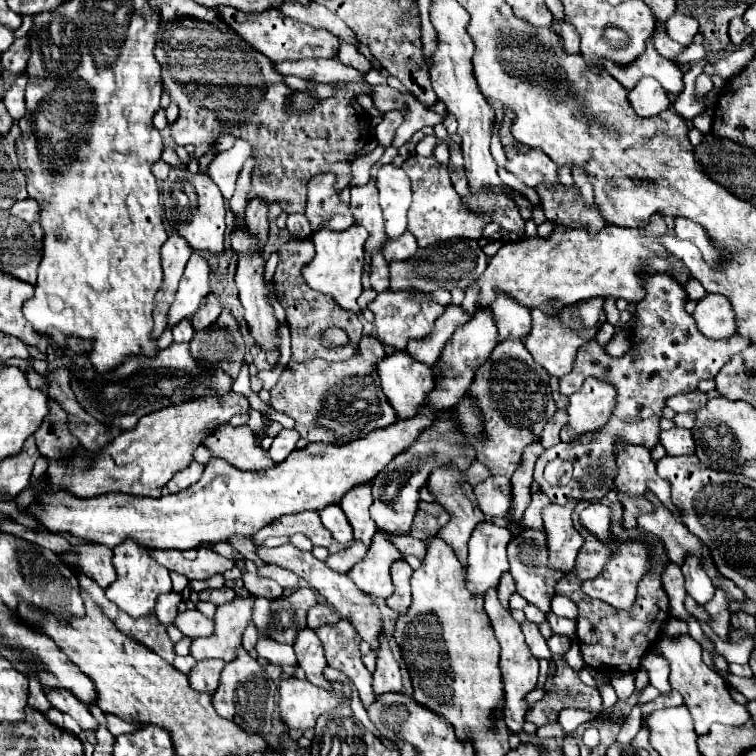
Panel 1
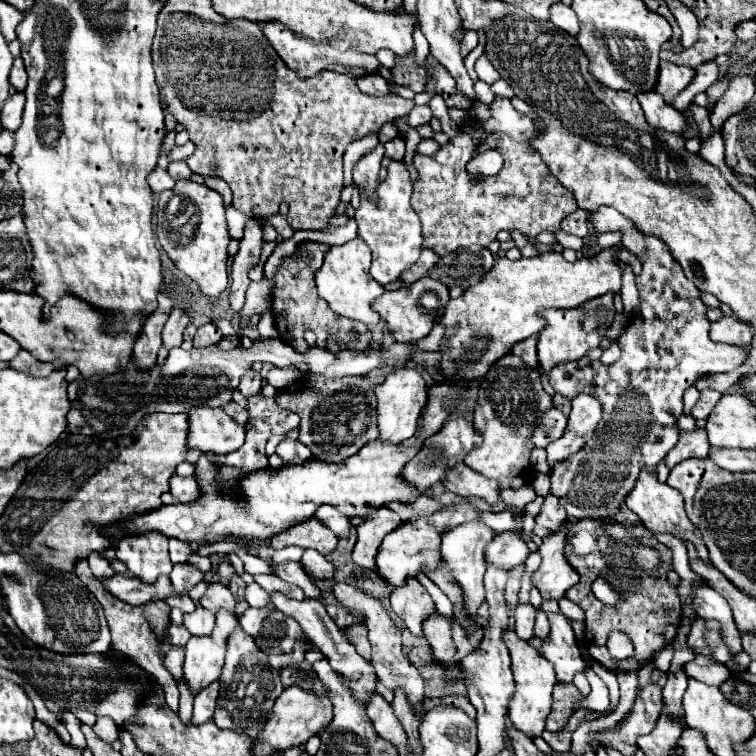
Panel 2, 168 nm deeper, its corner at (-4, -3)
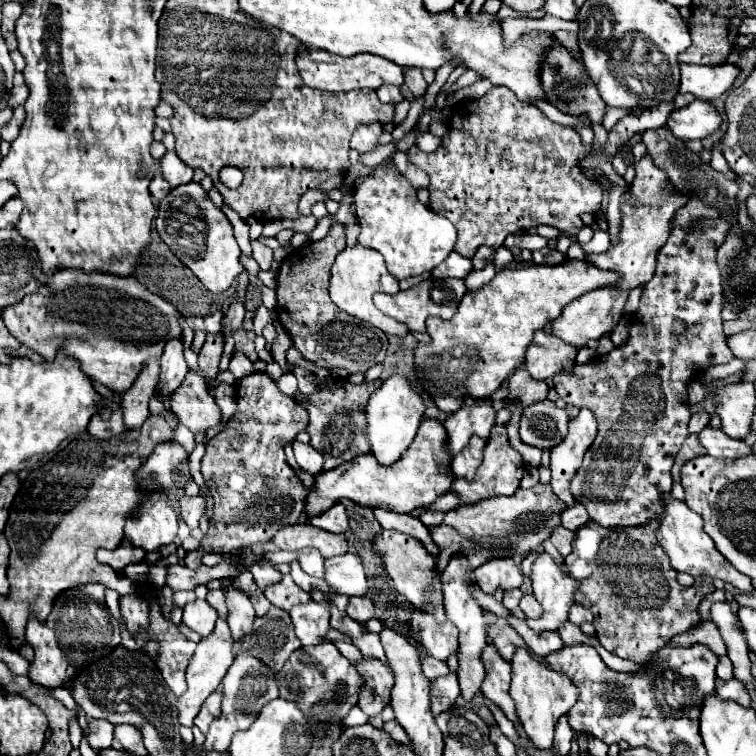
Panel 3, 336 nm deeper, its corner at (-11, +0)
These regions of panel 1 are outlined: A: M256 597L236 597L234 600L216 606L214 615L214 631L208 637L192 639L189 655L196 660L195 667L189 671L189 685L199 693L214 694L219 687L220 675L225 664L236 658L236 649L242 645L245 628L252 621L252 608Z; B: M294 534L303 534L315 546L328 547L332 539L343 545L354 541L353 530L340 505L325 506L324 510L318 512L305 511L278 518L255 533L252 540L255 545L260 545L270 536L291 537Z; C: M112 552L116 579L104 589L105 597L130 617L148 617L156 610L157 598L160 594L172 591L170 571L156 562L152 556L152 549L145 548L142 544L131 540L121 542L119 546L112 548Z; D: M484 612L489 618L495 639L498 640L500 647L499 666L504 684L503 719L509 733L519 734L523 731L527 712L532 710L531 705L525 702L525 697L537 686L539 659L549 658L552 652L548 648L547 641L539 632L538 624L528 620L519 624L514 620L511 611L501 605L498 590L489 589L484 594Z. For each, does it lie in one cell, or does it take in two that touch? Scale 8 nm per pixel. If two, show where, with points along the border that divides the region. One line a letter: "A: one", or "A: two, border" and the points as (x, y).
A: two, border (196, 662), (206, 658), (219, 658), (225, 663)
B: two, border (317, 512), (321, 523), (332, 538)
C: one
D: two, border (520, 624), (526, 646), (538, 659)

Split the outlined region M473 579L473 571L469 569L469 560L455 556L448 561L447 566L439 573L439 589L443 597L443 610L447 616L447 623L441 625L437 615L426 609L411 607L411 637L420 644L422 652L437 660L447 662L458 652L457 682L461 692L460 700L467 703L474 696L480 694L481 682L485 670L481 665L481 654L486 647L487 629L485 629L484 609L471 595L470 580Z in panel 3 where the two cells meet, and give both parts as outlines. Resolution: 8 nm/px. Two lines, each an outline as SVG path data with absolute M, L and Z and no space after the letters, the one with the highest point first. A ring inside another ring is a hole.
M455 556L448 561L447 566L439 573L439 589L443 597L443 610L447 621L458 630L457 638L459 643L457 682L461 692L460 700L467 703L474 696L480 694L481 682L485 670L481 665L481 654L486 647L487 629L485 629L484 609L471 595L470 580L473 579L473 571L469 569L469 560Z
M411 607L411 637L420 644L422 652L447 662L459 651L458 630L450 621L441 625L437 615L426 609Z

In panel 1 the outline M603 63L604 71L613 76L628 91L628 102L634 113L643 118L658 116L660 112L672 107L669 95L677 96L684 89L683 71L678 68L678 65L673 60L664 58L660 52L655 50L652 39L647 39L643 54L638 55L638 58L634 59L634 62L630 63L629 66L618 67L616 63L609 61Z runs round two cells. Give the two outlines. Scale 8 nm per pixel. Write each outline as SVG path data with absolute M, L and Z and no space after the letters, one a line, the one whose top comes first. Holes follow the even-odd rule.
M647 39L643 54L638 55L629 66L618 67L616 63L604 61L604 71L613 76L627 91L631 91L642 78L650 77L659 82L667 95L681 94L684 89L684 73L673 60L664 58L655 50L652 39Z
M645 77L628 91L628 102L634 113L651 118L672 107L672 102L659 82L654 78Z

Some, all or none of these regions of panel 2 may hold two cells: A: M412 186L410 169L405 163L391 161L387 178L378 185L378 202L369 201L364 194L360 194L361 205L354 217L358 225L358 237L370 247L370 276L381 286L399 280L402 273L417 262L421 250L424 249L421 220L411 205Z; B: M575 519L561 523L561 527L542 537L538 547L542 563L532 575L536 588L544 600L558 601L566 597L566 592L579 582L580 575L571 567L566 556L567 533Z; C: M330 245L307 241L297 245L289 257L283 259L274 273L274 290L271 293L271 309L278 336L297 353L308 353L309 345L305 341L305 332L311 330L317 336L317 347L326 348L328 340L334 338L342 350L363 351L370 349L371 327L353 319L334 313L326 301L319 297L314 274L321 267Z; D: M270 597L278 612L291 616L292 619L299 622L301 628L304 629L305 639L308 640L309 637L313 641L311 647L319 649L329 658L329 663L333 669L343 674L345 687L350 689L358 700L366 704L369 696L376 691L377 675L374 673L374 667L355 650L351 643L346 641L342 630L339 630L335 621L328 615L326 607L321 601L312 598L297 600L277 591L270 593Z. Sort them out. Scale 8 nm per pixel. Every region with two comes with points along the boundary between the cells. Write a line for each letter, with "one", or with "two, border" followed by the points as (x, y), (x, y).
A: one
B: one
C: one
D: one

